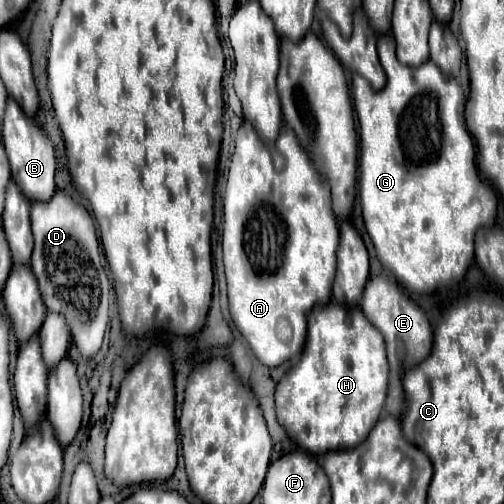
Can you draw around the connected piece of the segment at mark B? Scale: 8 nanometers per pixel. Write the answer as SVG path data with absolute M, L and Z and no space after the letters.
M13 97L7 99L3 118L3 147L11 163L11 175L25 197L31 201L49 201L55 193L55 147L45 131L37 123L33 123L33 119L27 117L23 109L19 109L19 103Z

